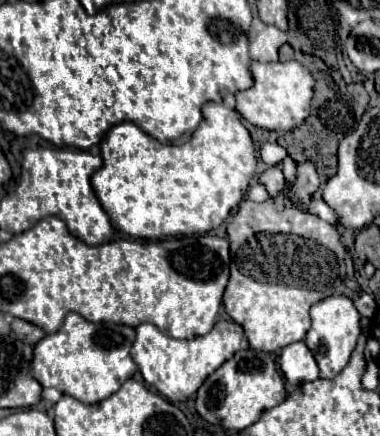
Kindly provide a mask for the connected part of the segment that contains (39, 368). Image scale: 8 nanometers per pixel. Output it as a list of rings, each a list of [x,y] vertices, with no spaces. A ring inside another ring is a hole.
[[[71,312],[65,316],[65,322],[57,332],[45,334],[35,344],[31,374],[43,388],[57,388],[83,404],[95,404],[117,392],[117,388],[137,372],[129,354],[133,340],[135,330],[131,326],[95,324]]]

